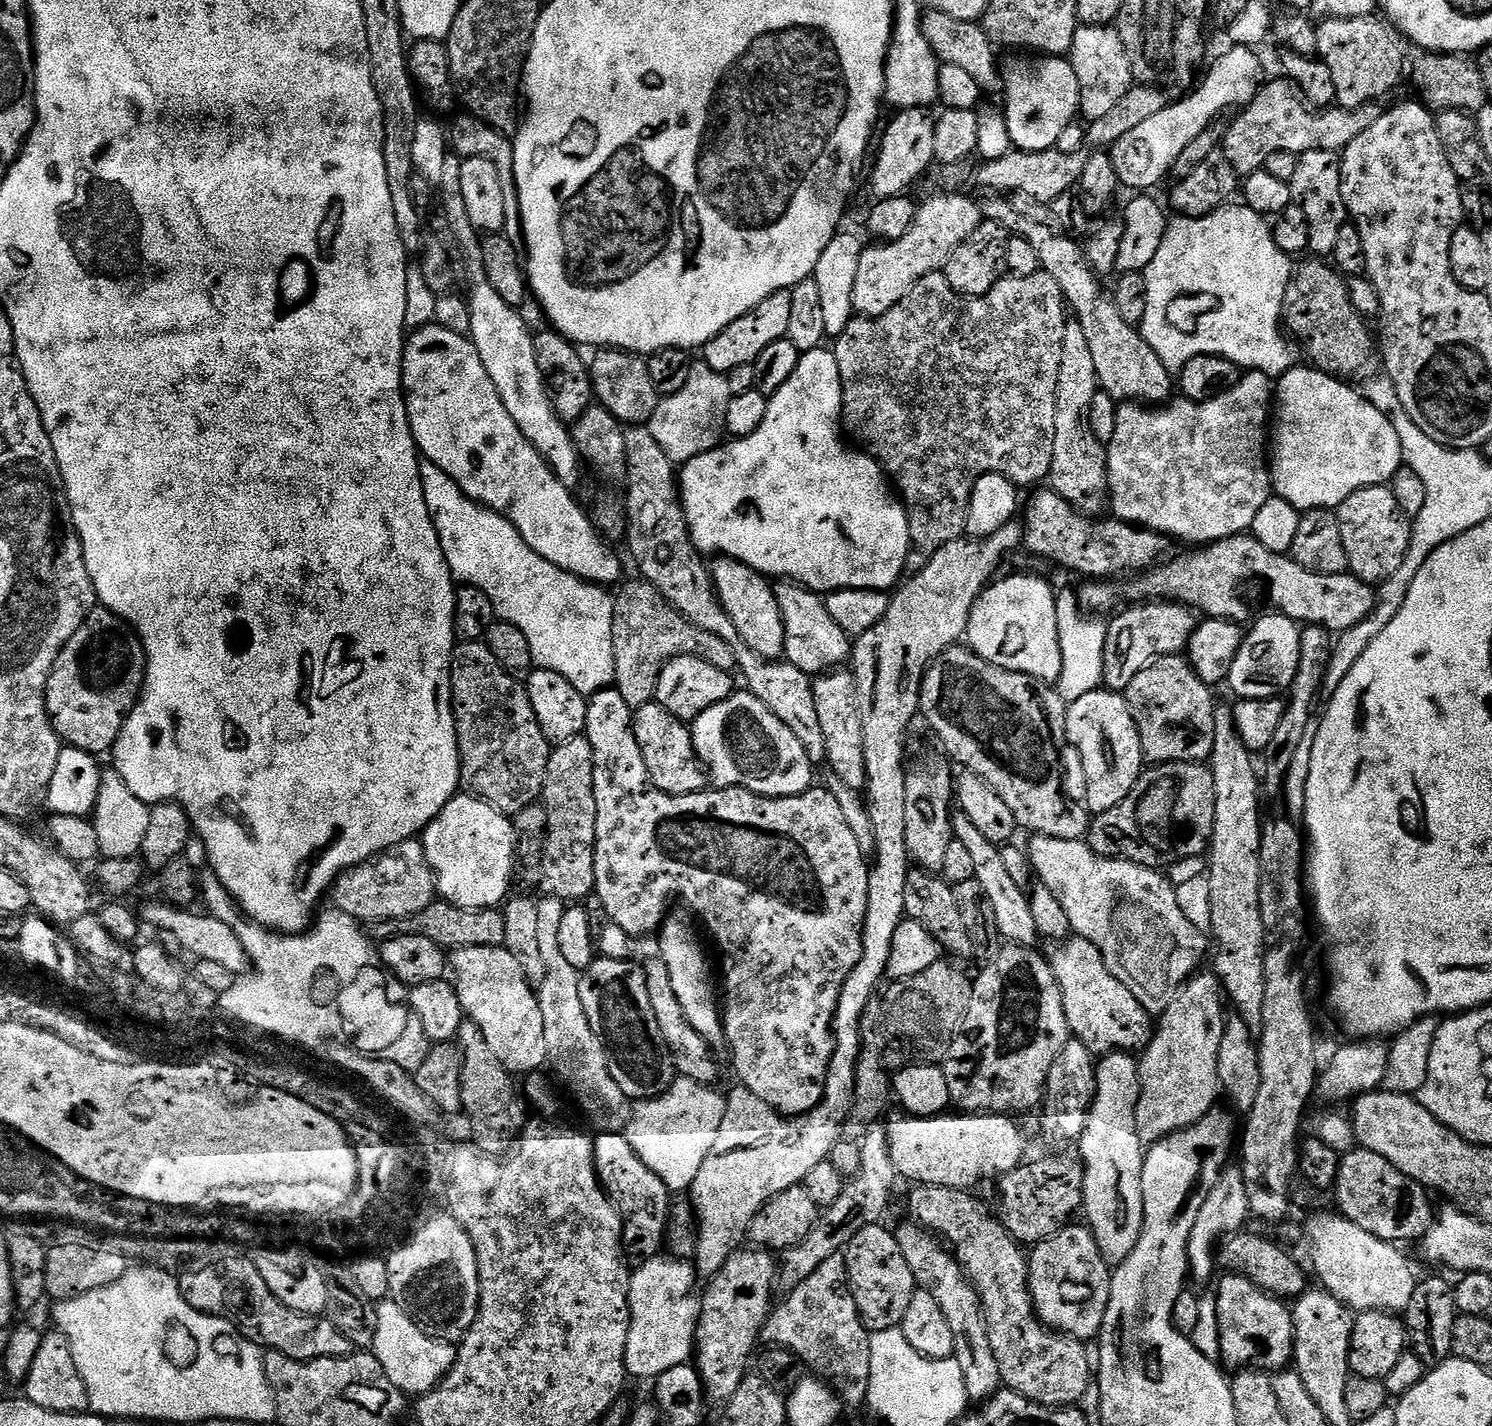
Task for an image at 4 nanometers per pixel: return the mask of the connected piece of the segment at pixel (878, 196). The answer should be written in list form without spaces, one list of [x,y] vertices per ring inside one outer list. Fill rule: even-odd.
[[[901,108],[896,117],[888,124],[888,133],[884,136],[884,149],[876,160],[876,169],[872,172],[872,192],[876,200],[885,200],[905,195],[908,187],[916,179],[923,177],[928,167],[936,160],[934,154],[934,130],[936,121],[931,111],[922,108]]]

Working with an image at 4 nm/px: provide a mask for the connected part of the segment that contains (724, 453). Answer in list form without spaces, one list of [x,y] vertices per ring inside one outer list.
[[[832,358],[828,360],[828,364],[810,365],[808,368],[808,384],[795,384],[793,383],[787,389],[787,392],[789,391],[788,408],[773,407],[770,418],[764,420],[762,426],[758,426],[758,430],[754,430],[754,434],[733,439],[728,442],[732,444],[725,443],[721,447],[710,450],[706,454],[686,462],[679,469],[680,503],[684,505],[684,517],[688,523],[688,533],[692,536],[692,545],[701,554],[716,552],[712,554],[719,554],[721,557],[742,562],[747,568],[754,569],[755,572],[759,572],[765,578],[780,576],[776,578],[795,582],[820,594],[836,592],[839,588],[873,588],[879,592],[895,589],[901,583],[908,563],[910,551],[908,514],[903,503],[894,495],[890,481],[884,475],[884,469],[880,467],[880,463],[863,450],[856,450],[856,453],[852,453],[840,441],[844,399],[842,398],[842,382],[838,374],[838,362]]]

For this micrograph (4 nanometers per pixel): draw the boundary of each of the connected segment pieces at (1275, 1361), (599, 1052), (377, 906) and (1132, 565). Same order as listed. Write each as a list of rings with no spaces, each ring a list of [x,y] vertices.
[[[1224,1274],[1219,1278],[1220,1285],[1214,1289],[1220,1335],[1219,1363],[1225,1369],[1253,1372],[1287,1369],[1293,1363],[1292,1351],[1296,1349],[1291,1307],[1283,1299],[1269,1296],[1246,1278],[1231,1274]]]
[[[544,896],[536,900],[538,908],[538,947],[542,949],[540,964],[544,968],[544,989],[539,989],[540,1009],[542,1010],[542,1026],[546,1038],[548,1064],[564,1079],[566,1087],[572,1091],[580,1108],[588,1112],[588,1120],[596,1127],[597,1133],[624,1132],[630,1115],[626,1097],[614,1082],[608,1065],[608,1055],[602,1042],[594,1034],[590,1026],[590,1018],[586,1018],[586,1010],[582,1010],[582,994],[580,993],[580,972],[566,958],[562,958],[562,950],[558,950],[558,929],[562,926],[562,914],[565,901]]]
[[[416,838],[395,844],[387,852],[382,852],[379,856],[369,860],[367,864],[359,864],[357,868],[348,869],[336,877],[336,883],[330,889],[331,903],[346,914],[353,916],[357,922],[405,920],[407,916],[417,916],[419,912],[426,910],[426,906],[434,903],[436,895],[436,877],[432,875],[432,868],[428,865],[423,843]]]
[[[1036,492],[1029,500],[1027,497],[1026,507],[1022,512],[1022,544],[1034,555],[1061,564],[1062,567],[1077,572],[1080,578],[1094,580],[1116,578],[1112,576],[1120,576],[1123,572],[1136,574],[1156,567],[1165,559],[1164,551],[1170,544],[1169,537],[1134,524],[1125,524],[1115,518],[1107,519],[1085,516],[1083,512],[1072,508],[1070,502],[1063,500],[1057,492]]]

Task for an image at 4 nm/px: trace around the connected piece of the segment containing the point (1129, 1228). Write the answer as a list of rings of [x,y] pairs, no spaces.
[[[1110,1052],[1096,1066],[1096,1097],[1086,1122],[1086,1130],[1078,1141],[1078,1159],[1084,1165],[1084,1203],[1082,1216],[1092,1232],[1098,1250],[1109,1266],[1115,1266],[1130,1258],[1130,1250],[1138,1246],[1138,1238],[1144,1226],[1142,1202],[1142,1166],[1146,1155],[1145,1145],[1140,1143],[1136,1129],[1136,1103],[1140,1097],[1140,1066],[1135,1055],[1127,1052]]]

